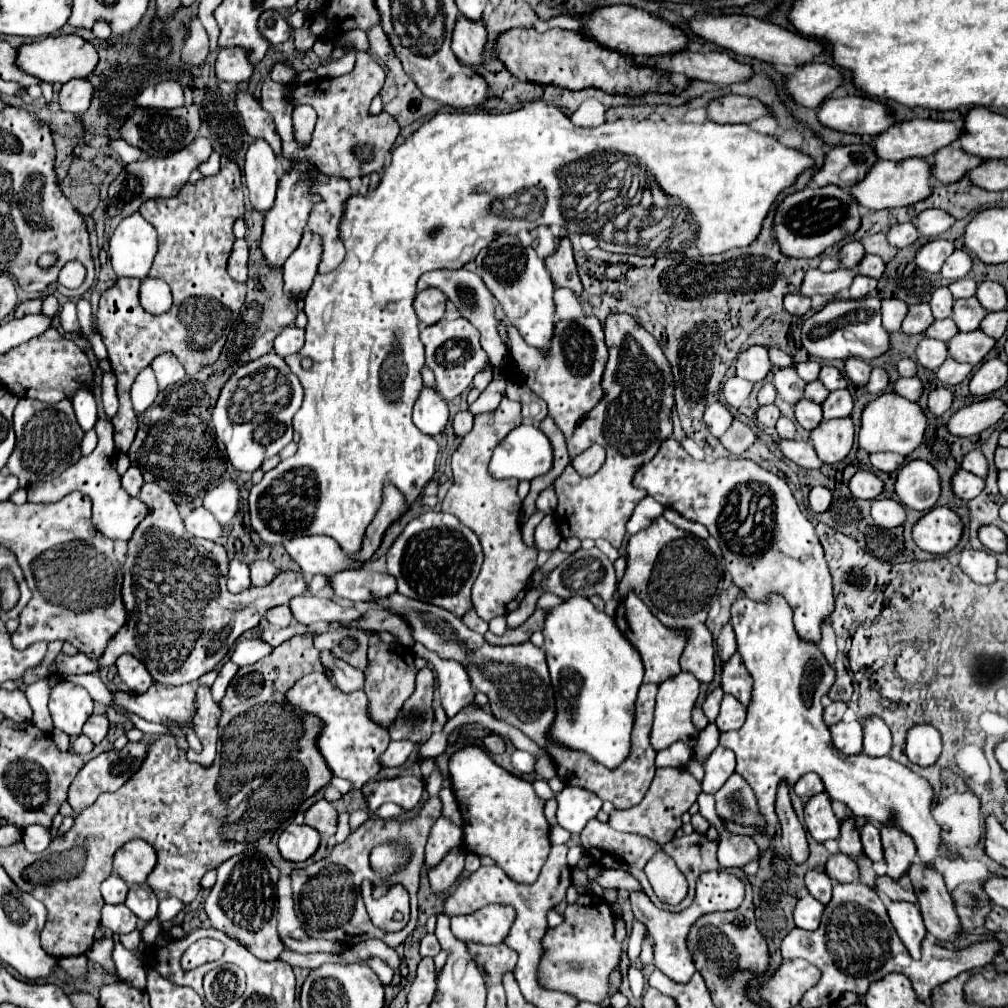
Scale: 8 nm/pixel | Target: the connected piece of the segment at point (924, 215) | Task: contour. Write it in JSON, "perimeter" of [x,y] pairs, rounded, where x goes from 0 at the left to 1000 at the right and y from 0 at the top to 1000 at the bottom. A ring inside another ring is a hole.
{"perimeter":[[[930,206],[916,208],[916,210],[906,218],[908,226],[912,228],[912,232],[922,234],[922,236],[928,236],[928,234],[939,230],[945,220],[947,220],[945,214],[941,214],[938,208],[930,208]]]}

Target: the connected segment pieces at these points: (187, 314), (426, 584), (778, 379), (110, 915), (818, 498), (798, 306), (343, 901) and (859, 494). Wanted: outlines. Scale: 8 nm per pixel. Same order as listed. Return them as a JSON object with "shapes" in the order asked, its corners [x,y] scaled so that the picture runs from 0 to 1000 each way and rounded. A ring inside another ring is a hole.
{"shapes":[[[[219,157],[219,171],[215,175],[199,177],[195,183],[184,183],[172,196],[146,198],[138,210],[158,232],[158,248],[148,274],[162,276],[170,284],[172,304],[160,313],[142,310],[136,294],[136,278],[116,278],[100,292],[96,325],[116,373],[118,409],[110,419],[118,448],[128,446],[136,429],[136,411],[128,395],[134,373],[162,349],[172,349],[186,371],[211,361],[243,300],[243,282],[233,280],[225,270],[227,250],[233,240],[231,220],[241,214],[239,171],[233,161]]],[[[424,506],[408,516],[384,548],[384,565],[394,575],[394,587],[426,595],[453,611],[467,601],[467,581],[477,565],[479,548],[469,548],[469,528],[449,510]]],[[[773,365],[773,367],[767,367],[767,383],[771,387],[771,391],[783,399],[785,403],[789,401],[789,397],[795,397],[797,395],[797,377],[793,381],[793,373],[787,365]]],[[[104,897],[100,903],[100,917],[114,927],[126,927],[134,923],[136,909],[124,897]]],[[[809,482],[803,488],[803,504],[807,508],[818,508],[824,500],[824,488],[818,482]]],[[[781,292],[777,302],[779,302],[781,310],[791,312],[791,313],[797,313],[805,306],[805,298],[801,294],[795,294],[795,292]]],[[[428,790],[422,794],[418,806],[410,813],[404,813],[404,815],[364,813],[342,835],[334,837],[332,845],[324,847],[322,853],[313,855],[299,863],[291,863],[289,865],[289,881],[291,881],[293,907],[299,913],[299,917],[303,917],[305,929],[307,931],[318,929],[322,933],[332,933],[338,937],[340,935],[346,937],[348,933],[354,933],[356,929],[358,929],[358,935],[362,935],[366,931],[376,931],[386,940],[394,940],[396,937],[400,937],[402,931],[410,925],[410,921],[414,917],[414,879],[416,879],[414,855],[420,855],[424,827],[426,827],[426,821],[432,817],[432,813],[438,810],[438,800],[439,798],[438,798],[436,790]],[[386,829],[392,829],[392,835],[400,835],[408,841],[406,857],[400,863],[396,863],[396,877],[400,877],[408,889],[408,915],[398,925],[392,925],[392,927],[384,927],[366,915],[366,909],[364,909],[364,903],[362,903],[360,891],[358,891],[358,875],[362,871],[376,871],[376,867],[366,859],[366,847],[372,839],[386,835]],[[344,911],[346,911],[346,917],[342,917]]],[[[848,468],[842,476],[842,486],[846,494],[856,494],[856,496],[866,496],[874,490],[876,478],[866,470],[866,468]]]]}

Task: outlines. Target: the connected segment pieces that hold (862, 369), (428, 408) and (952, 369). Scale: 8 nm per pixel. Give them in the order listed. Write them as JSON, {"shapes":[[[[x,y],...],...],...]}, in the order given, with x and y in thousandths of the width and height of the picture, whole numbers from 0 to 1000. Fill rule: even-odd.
{"shapes":[[[[840,355],[836,361],[838,361],[838,373],[840,373],[844,379],[854,381],[854,383],[860,379],[860,373],[862,373],[862,369],[864,369],[864,363],[862,363],[862,361],[858,361],[858,359],[852,357],[852,355]]],[[[420,383],[412,405],[410,405],[410,419],[414,425],[426,433],[438,431],[445,419],[445,405],[441,397],[434,391],[432,385]]],[[[939,355],[939,357],[930,365],[928,373],[930,373],[930,377],[934,377],[938,383],[945,383],[945,381],[955,379],[955,377],[961,373],[963,367],[965,367],[963,361],[951,361],[951,359]]]]}

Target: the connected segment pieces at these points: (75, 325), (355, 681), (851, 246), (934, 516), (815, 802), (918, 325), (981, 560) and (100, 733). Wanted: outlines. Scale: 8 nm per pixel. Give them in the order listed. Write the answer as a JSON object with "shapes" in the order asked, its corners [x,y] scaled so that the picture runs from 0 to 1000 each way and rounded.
{"shapes":[[[[72,300],[63,302],[61,312],[59,312],[59,317],[61,317],[61,323],[63,323],[64,329],[68,329],[68,331],[76,331],[76,333],[82,333],[80,323],[78,323],[78,319],[76,319],[76,308],[74,308],[74,302],[72,302]]],[[[318,645],[318,659],[330,679],[334,679],[340,687],[350,687],[352,683],[360,683],[360,667],[350,663],[348,659],[334,653],[328,645]]],[[[848,238],[848,240],[836,242],[834,248],[832,248],[832,252],[830,252],[830,256],[832,256],[832,260],[838,266],[848,266],[848,262],[852,262],[852,258],[856,256],[856,252],[858,252],[858,248],[856,248],[854,240]]],[[[930,502],[908,518],[904,530],[914,546],[924,550],[939,550],[949,542],[953,528],[953,514],[941,504]]],[[[818,786],[809,788],[799,796],[799,819],[811,835],[832,829],[832,813],[824,804],[824,794]]],[[[906,302],[894,321],[894,329],[898,331],[914,331],[928,315],[924,313],[924,306],[920,302]]],[[[957,544],[951,552],[951,563],[959,571],[963,571],[969,579],[983,579],[983,577],[987,577],[989,556],[983,548]]],[[[92,708],[82,720],[82,728],[88,730],[94,738],[98,738],[106,730],[106,724],[108,724],[108,714],[104,710],[96,710],[96,708]]]]}

